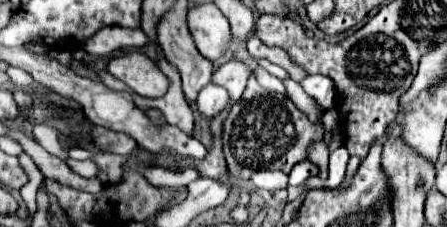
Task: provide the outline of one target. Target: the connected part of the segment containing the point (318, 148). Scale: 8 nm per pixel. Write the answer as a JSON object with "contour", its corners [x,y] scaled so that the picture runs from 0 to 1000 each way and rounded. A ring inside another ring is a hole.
{"contour":[[[718,617],[718,626],[705,626],[691,661],[687,661],[691,678],[691,705],[696,714],[705,714],[705,722],[714,722],[714,784],[727,784],[732,775],[732,714],[736,714],[736,661],[732,661],[732,634],[727,634],[727,617]]]}

